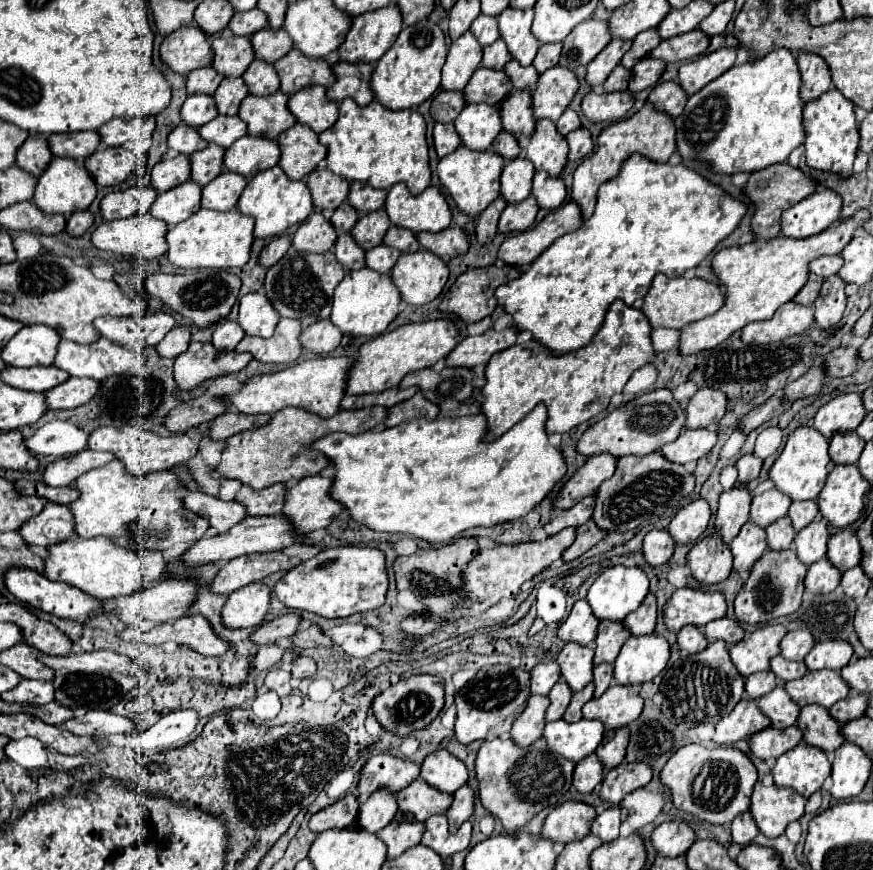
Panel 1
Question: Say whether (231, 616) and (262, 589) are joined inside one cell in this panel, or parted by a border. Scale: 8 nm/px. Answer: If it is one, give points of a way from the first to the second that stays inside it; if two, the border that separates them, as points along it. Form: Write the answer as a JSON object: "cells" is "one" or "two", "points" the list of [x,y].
{"cells":"one","points":[[249,607]]}

